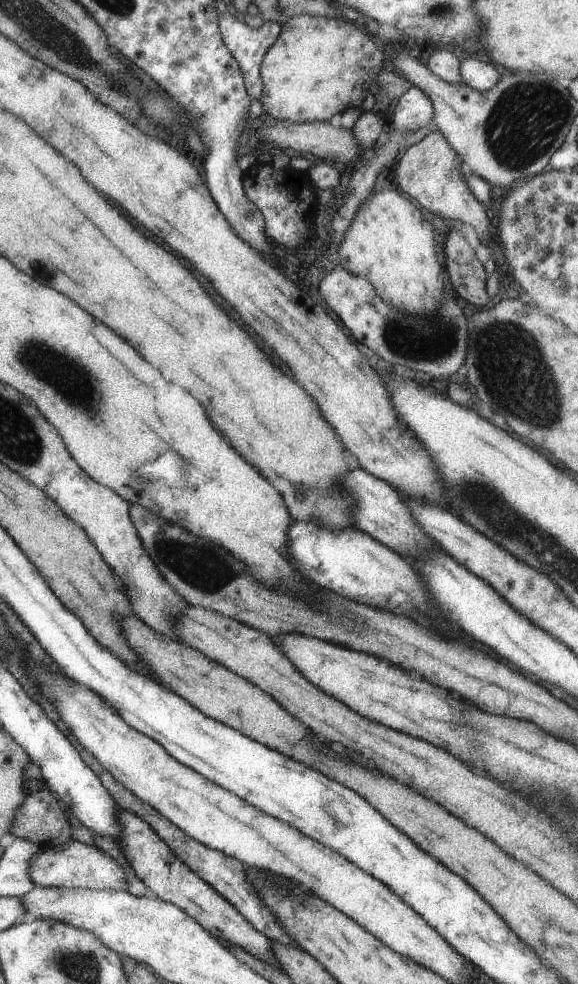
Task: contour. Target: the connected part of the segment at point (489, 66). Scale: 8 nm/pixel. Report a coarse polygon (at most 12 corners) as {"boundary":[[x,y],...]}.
{"boundary":[[466,55],[460,74],[468,86],[486,92],[503,77],[492,62]]}

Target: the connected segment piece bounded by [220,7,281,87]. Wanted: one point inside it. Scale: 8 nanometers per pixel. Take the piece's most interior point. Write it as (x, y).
(248, 45)

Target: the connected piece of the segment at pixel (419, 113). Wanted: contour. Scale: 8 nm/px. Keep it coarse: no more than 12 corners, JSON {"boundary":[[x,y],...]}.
{"boundary":[[412,85],[385,118],[400,132],[431,124],[430,98]]}

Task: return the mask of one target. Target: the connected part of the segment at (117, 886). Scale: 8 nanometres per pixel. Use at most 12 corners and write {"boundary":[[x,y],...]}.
{"boundary":[[74,839],[41,848],[32,882],[124,891],[123,864]]}

